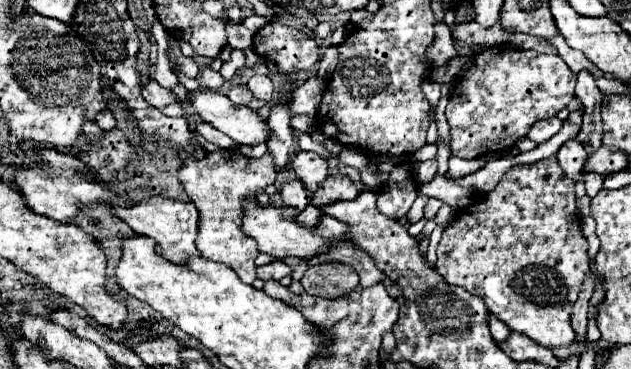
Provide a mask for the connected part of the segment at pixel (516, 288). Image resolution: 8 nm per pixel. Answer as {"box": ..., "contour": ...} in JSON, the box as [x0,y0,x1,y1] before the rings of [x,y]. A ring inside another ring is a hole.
{"box":[435,158,589,350],"contour":[[[557,158],[513,166],[489,194],[477,198],[449,222],[437,246],[435,268],[449,284],[459,284],[471,294],[481,296],[491,314],[537,344],[549,350],[577,344],[577,334],[569,318],[589,276],[589,258],[575,208],[575,182],[559,170]]]}

